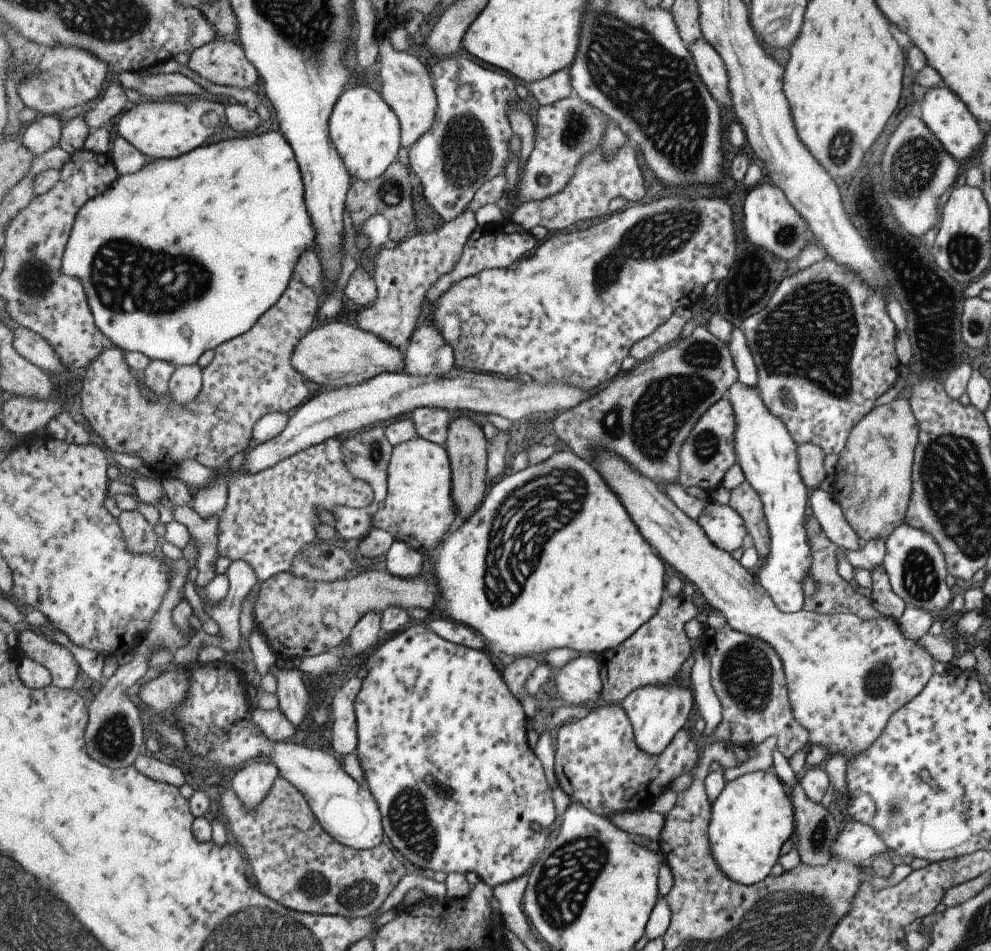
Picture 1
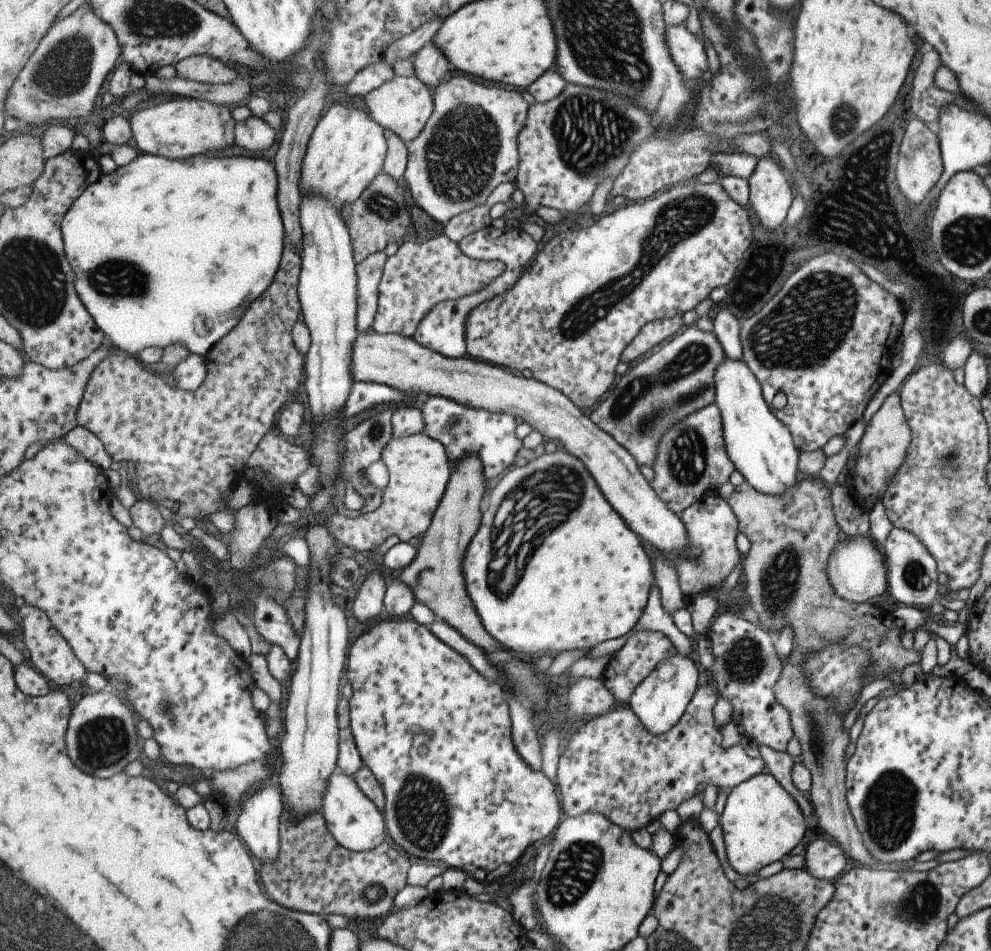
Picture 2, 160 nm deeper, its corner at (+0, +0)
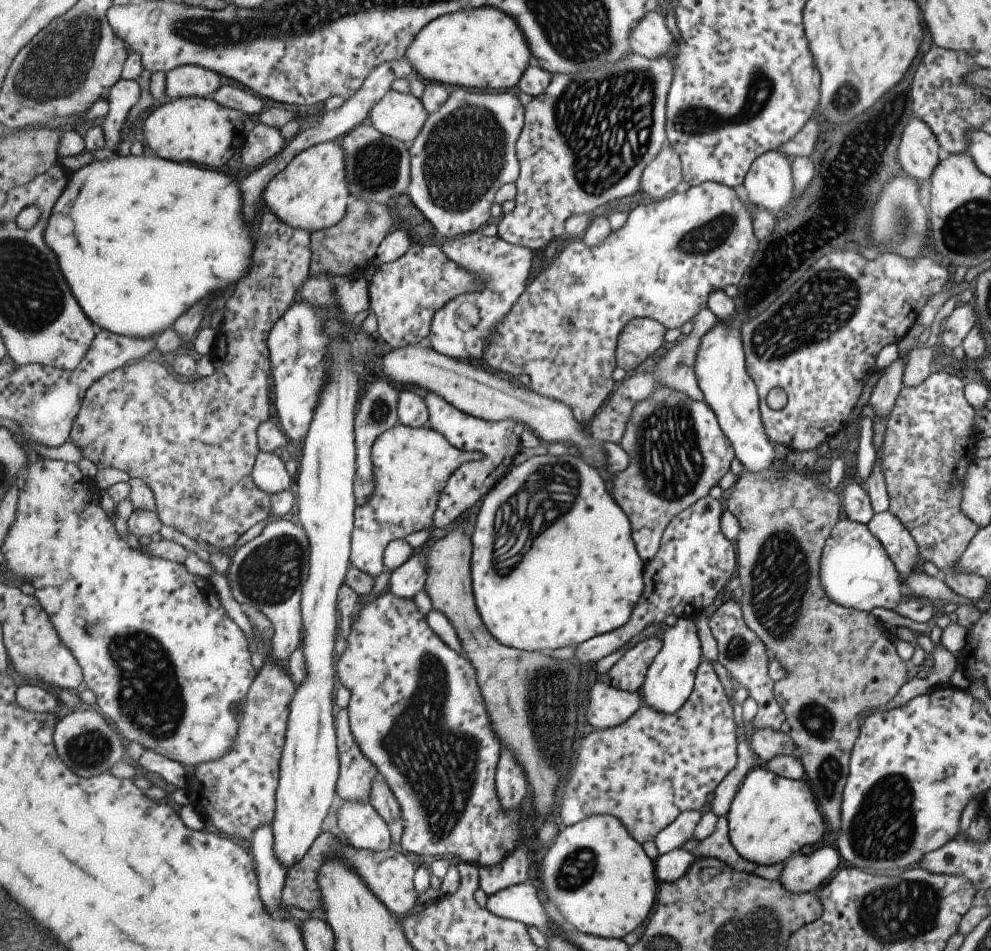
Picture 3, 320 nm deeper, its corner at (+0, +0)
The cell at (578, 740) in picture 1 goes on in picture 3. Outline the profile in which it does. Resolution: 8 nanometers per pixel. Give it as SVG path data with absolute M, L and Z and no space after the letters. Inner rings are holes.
M703 659L696 674L696 686L693 689L692 695L678 713L665 714L652 706L646 705L644 702L640 710L627 722L613 728L596 729L582 739L577 760L575 760L575 766L573 766L573 772L571 772L571 778L569 778L569 782L566 784L565 794L559 804L559 814L562 822L565 822L569 826L569 824L577 824L592 816L615 815L621 819L621 822L625 824L629 832L641 844L645 844L649 840L654 841L661 831L664 831L670 824L673 824L685 811L698 811L703 810L703 808L709 808L709 804L713 802L715 787L727 776L727 773L734 766L737 766L737 745L742 740L745 742L747 738L743 735L741 728L737 727L733 718L735 718L733 716L733 704L729 703L729 692L725 692L725 680L721 680L721 676L717 676L717 668L713 668L712 663Z

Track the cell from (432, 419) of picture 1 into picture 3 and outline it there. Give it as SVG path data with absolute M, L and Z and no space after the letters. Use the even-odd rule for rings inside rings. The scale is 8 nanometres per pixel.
M429 392L425 396L430 410L429 425L444 434L452 445L472 456L452 478L441 495L440 504L434 516L434 529L447 530L465 516L467 510L471 510L483 496L491 492L493 486L497 486L513 468L515 454L521 449L519 435L515 434L517 421L508 418L502 421L488 421L474 417L469 413L458 409L454 404L445 400L438 392Z

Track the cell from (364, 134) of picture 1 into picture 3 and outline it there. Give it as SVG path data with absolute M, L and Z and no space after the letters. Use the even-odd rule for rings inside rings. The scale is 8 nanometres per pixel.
M343 140L319 143L304 150L267 185L262 205L286 225L305 229L311 234L339 224L353 199L346 179L347 160L348 153L344 151Z

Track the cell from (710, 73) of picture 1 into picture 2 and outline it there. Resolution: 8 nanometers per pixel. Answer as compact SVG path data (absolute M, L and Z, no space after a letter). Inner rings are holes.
M683 23L677 26L668 26L668 47L671 49L672 58L680 66L685 80L695 78L699 80L707 66L707 52L705 46L687 30Z

